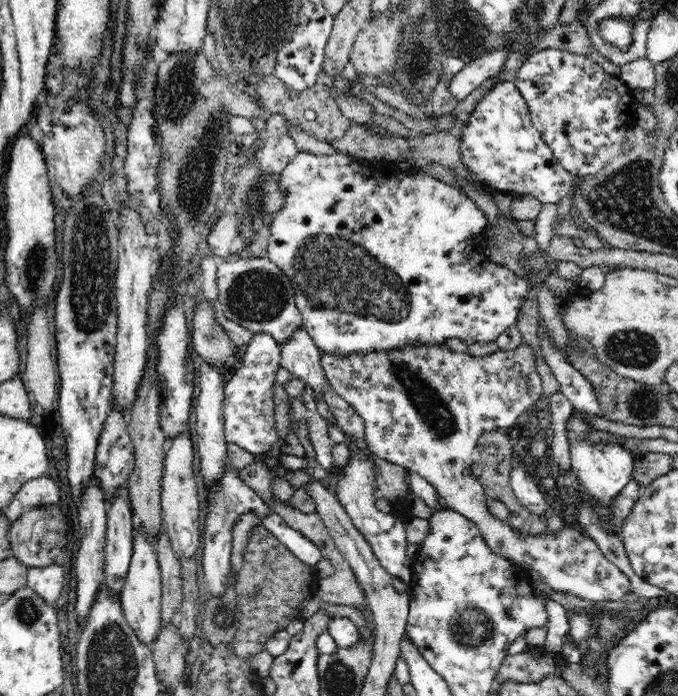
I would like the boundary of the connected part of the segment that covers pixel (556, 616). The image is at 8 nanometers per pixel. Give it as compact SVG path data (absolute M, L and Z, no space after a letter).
M540 595L548 614L548 632L543 649L552 654L561 654L564 638L569 633L569 620L566 609L546 595Z

